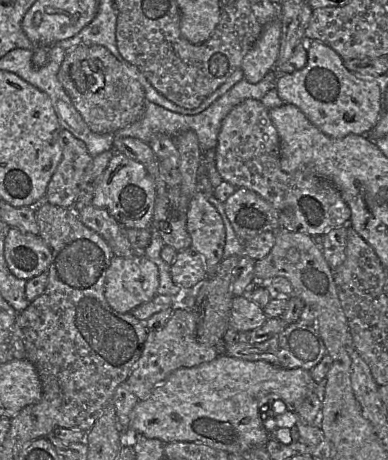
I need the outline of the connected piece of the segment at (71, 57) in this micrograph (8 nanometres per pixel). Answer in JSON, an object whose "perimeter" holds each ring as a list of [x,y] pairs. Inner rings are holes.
{"perimeter":[[[78,45],[66,51],[58,79],[93,132],[114,133],[142,117],[146,100],[144,89],[108,49],[100,45]]]}

